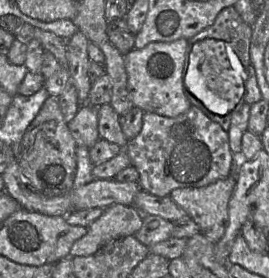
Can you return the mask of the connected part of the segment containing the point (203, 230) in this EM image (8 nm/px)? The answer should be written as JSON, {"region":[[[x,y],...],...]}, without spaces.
{"region":[[[229,175],[199,188],[177,188],[170,198],[197,224],[199,233],[213,243],[224,235],[228,224],[228,204],[236,177]]]}

